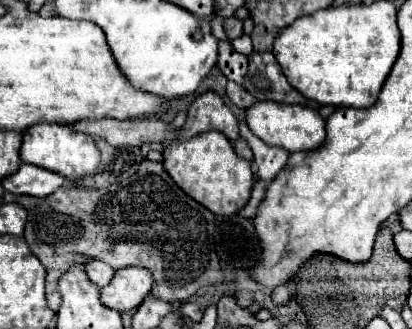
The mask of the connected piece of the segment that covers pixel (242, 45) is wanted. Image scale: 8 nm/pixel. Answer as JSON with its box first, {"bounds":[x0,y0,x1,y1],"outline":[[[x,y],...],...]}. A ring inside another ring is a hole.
{"bounds":[232,36,252,54],"outline":[[[240,36],[240,38],[236,38],[236,40],[232,40],[232,46],[234,46],[234,50],[236,52],[240,52],[240,54],[250,54],[252,52],[252,40],[250,40],[250,36]]]}

